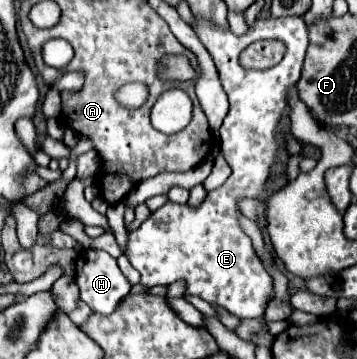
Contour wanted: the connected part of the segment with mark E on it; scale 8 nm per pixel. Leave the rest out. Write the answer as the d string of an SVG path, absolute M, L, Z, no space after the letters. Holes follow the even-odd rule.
M196 18L196 34L200 36L202 44L206 46L206 50L210 52L222 86L228 94L230 100L230 112L224 118L224 124L220 128L220 148L222 154L226 154L226 162L232 168L230 178L224 182L224 186L212 190L206 194L206 200L198 206L198 208L190 208L190 206L180 206L174 202L166 202L162 208L158 208L156 212L152 212L144 224L132 232L128 232L128 242L126 242L126 256L130 260L130 264L142 274L142 284L152 288L158 284L172 284L176 280L186 280L186 294L194 294L204 298L206 302L214 302L222 308L226 308L228 312L232 312L238 318L260 318L272 298L272 278L270 274L264 270L260 258L256 256L254 248L252 248L252 240L242 232L240 224L238 224L238 198L256 198L258 192L262 190L266 178L270 176L270 168L274 164L276 158L276 138L274 134L278 132L280 120L286 112L288 106L288 86L296 84L300 78L300 70L302 70L302 62L304 62L304 52L308 48L308 28L304 24L302 18L268 18L268 20L256 20L256 24L252 28L248 28L248 32L244 36L234 36L230 30L222 30L212 26L210 22ZM264 38L278 38L284 42L286 52L284 58L272 66L270 70L248 70L242 68L238 62L240 52L250 46L256 40L264 40Z

